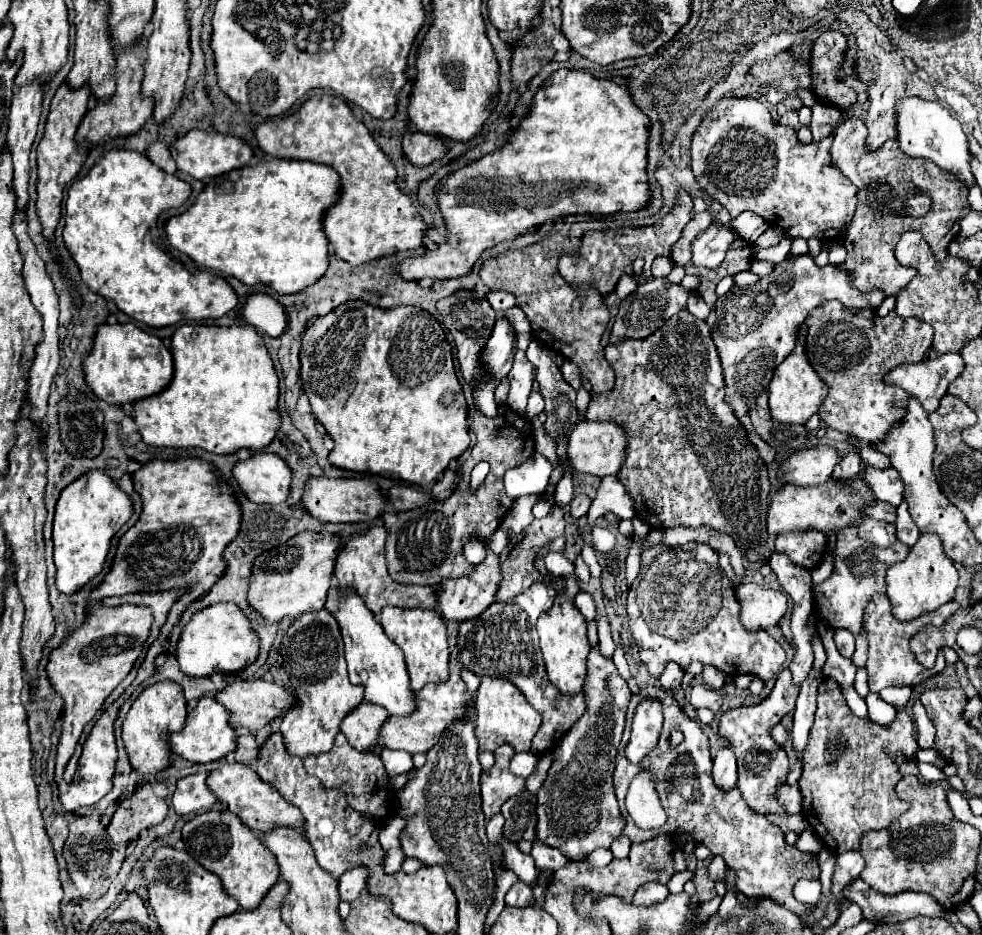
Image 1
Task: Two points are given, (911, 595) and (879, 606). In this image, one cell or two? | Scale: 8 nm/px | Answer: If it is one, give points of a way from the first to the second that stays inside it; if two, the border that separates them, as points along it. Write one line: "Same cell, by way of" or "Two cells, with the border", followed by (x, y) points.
Two cells, with the border (885, 592), (891, 601), (893, 616), (903, 622), (927, 615), (929, 612), (934, 612), (937, 608), (943, 606), (943, 604), (952, 602)

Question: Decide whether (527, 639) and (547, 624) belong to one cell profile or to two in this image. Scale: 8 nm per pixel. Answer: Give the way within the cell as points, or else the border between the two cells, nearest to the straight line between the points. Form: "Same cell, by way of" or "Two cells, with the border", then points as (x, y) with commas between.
Two cells, with the border (558, 595), (551, 608), (539, 616), (536, 625), (547, 678), (555, 688), (558, 688), (561, 694), (574, 696), (576, 693), (582, 693)

